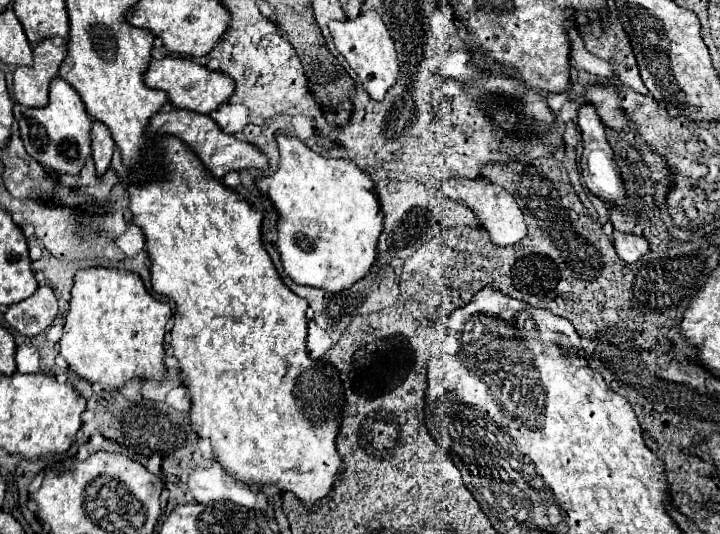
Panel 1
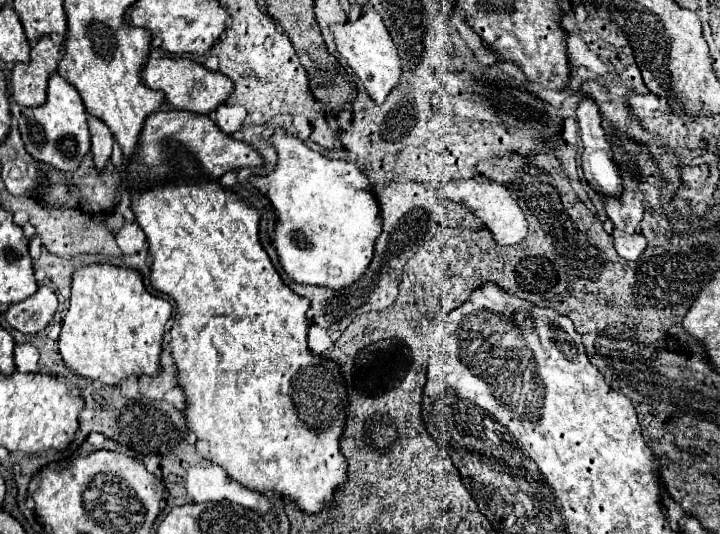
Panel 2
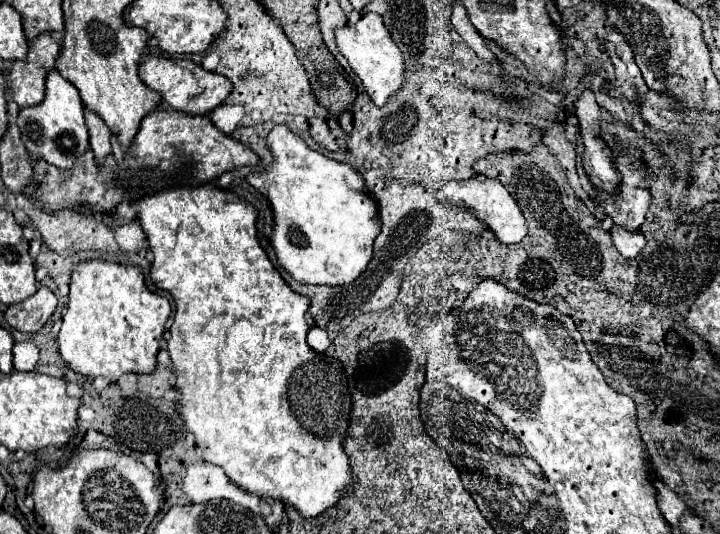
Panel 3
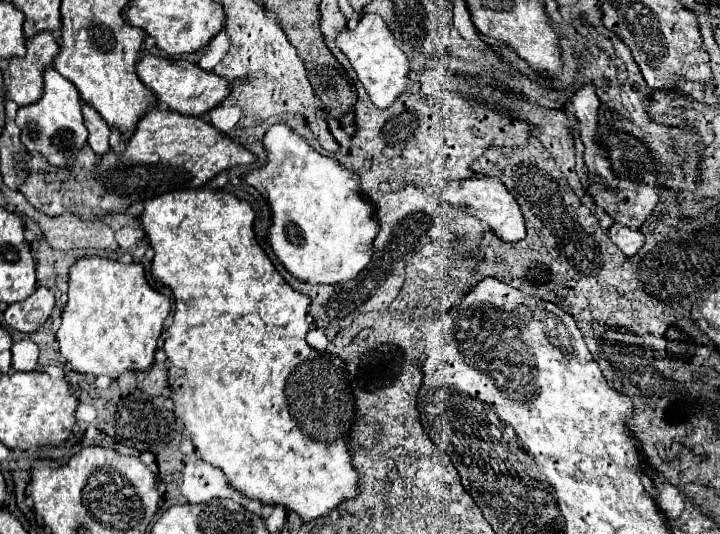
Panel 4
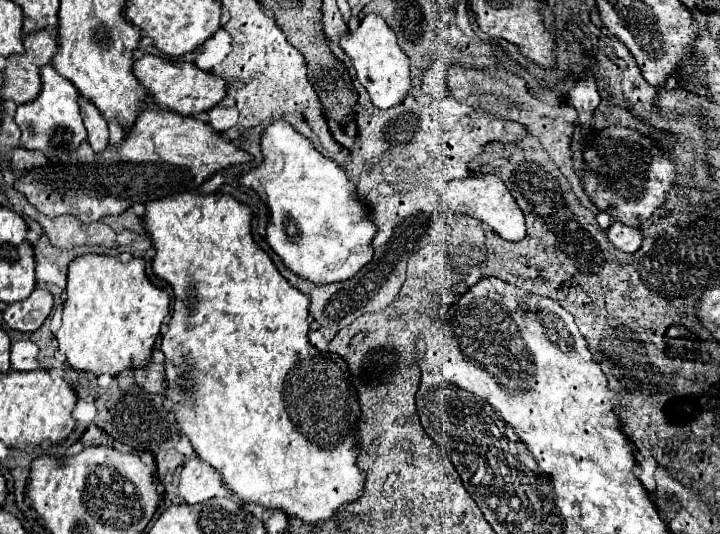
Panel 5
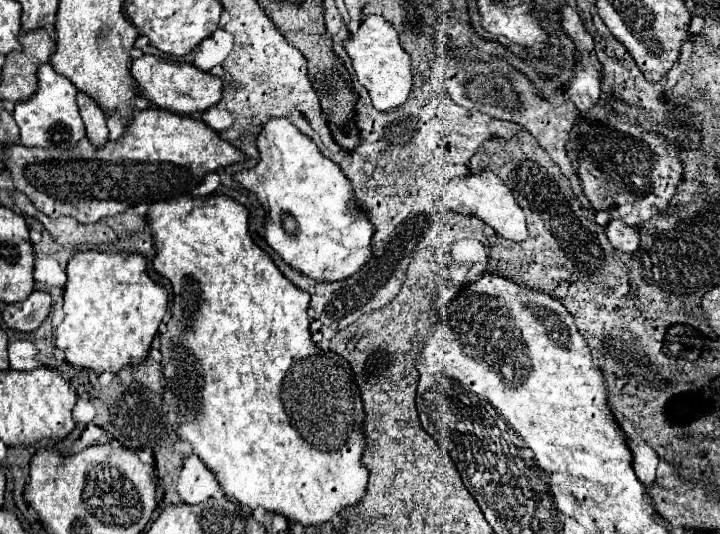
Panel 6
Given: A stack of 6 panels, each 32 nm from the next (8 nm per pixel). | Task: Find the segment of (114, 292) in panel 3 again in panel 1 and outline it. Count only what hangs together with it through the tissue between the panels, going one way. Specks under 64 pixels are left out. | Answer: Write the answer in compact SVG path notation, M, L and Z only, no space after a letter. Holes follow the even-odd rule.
M102 266L82 268L74 276L70 308L60 338L60 354L80 378L100 382L110 390L120 388L130 378L162 380L166 374L162 364L164 328L170 316L170 304L148 294L138 274Z

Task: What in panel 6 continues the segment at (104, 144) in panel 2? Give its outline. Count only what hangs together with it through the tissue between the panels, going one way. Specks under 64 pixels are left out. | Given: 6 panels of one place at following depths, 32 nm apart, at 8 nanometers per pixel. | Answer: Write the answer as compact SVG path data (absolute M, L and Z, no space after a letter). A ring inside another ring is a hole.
M78 92L76 100L78 100L78 108L80 108L80 114L82 114L82 120L86 124L88 140L92 140L92 144L96 148L104 146L104 142L108 140L108 128L106 128L106 120L104 120L102 108L98 106L98 102L92 96L88 96L84 92Z

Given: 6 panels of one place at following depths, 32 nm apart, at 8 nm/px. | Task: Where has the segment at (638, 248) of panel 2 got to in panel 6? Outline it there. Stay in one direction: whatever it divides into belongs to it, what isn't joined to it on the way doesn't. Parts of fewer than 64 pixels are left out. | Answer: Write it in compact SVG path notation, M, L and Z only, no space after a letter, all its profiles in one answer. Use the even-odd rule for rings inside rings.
M610 220L608 222L606 236L612 242L612 246L616 250L622 250L622 252L634 252L638 248L638 244L640 244L638 230L624 224L624 222L620 222L620 220Z

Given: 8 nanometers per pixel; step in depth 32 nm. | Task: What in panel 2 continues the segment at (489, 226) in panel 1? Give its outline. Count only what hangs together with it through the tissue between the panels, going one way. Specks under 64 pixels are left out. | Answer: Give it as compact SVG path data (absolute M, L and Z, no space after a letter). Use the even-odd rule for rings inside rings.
M470 178L470 180L450 180L448 184L444 184L442 194L452 200L458 202L462 206L466 206L476 218L480 218L484 222L484 226L492 232L494 240L498 244L516 244L520 240L524 240L528 226L526 226L526 218L520 210L520 206L516 204L516 200L510 196L510 192L488 178Z

